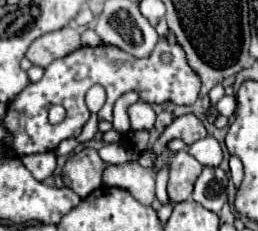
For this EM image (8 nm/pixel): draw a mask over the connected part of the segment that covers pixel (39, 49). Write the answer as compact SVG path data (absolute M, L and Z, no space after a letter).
M64 26L60 30L54 30L54 32L48 32L48 34L36 38L30 44L26 58L36 66L46 68L50 62L68 56L70 52L78 50L80 46L82 46L80 32L72 26Z

